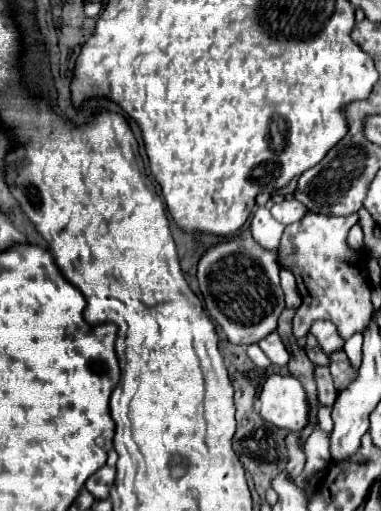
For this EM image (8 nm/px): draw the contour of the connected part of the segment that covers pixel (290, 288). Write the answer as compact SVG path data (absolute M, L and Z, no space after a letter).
M282 270L280 280L282 280L282 290L286 294L286 306L298 308L300 306L300 292L298 292L298 286L296 286L296 278L292 276L292 272Z

